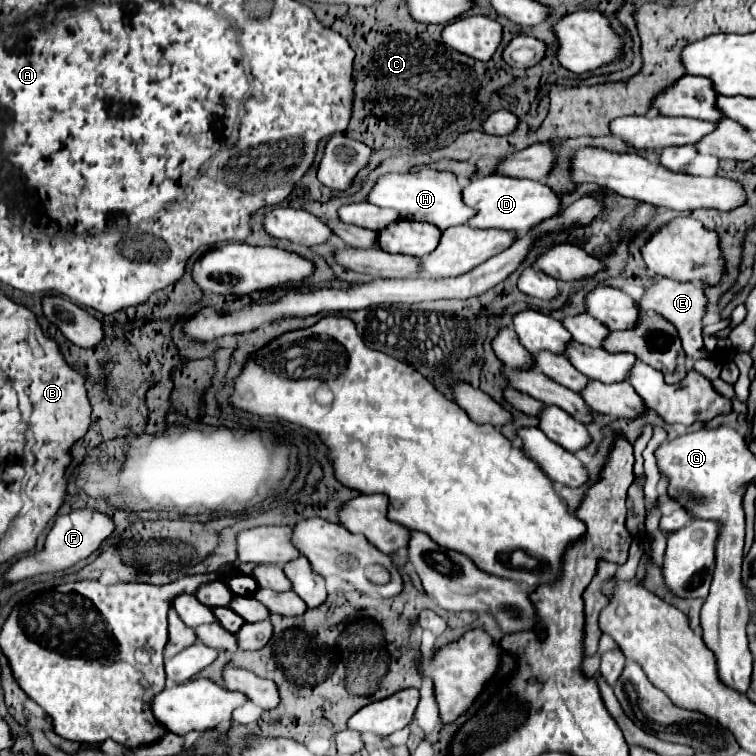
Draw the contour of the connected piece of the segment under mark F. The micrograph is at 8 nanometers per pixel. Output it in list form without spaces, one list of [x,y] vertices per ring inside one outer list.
[[[76,509],[76,511],[70,511],[68,515],[60,515],[54,521],[54,527],[50,529],[50,533],[46,537],[44,547],[36,553],[28,553],[28,555],[20,557],[18,561],[10,563],[2,575],[2,581],[12,583],[12,581],[18,581],[24,577],[38,575],[38,573],[54,573],[54,571],[68,569],[74,563],[86,559],[90,553],[94,553],[100,547],[100,543],[112,533],[112,529],[114,529],[112,521],[94,509]]]

